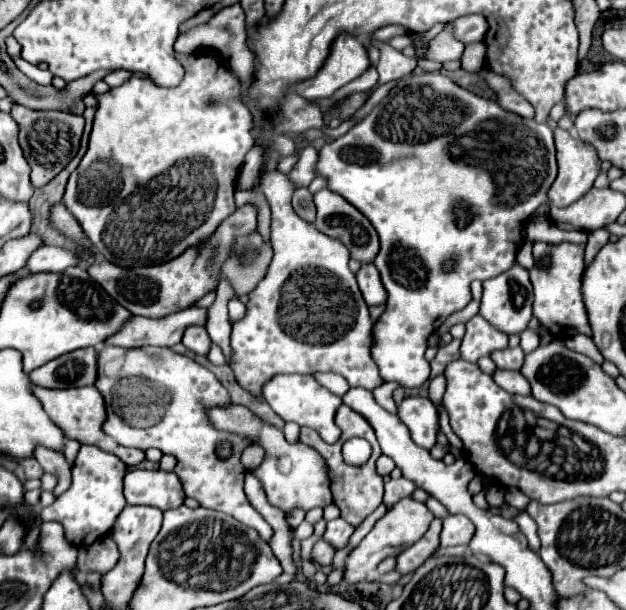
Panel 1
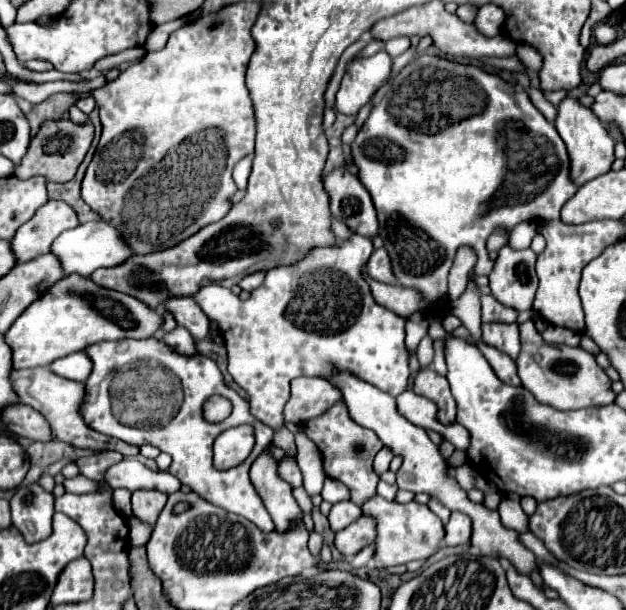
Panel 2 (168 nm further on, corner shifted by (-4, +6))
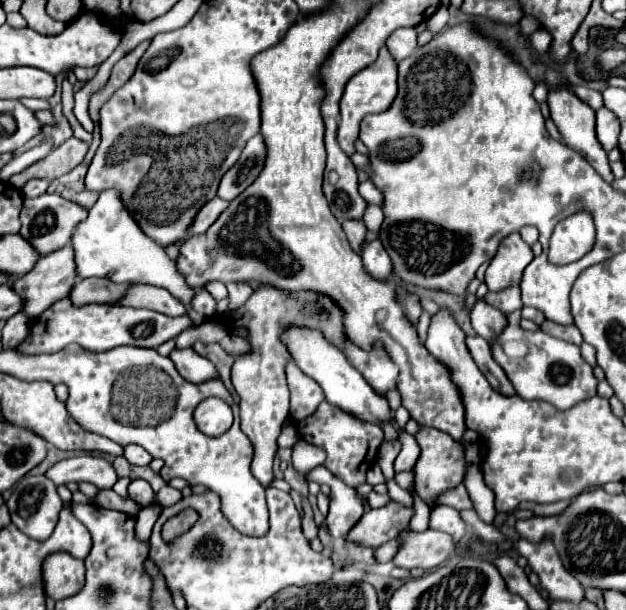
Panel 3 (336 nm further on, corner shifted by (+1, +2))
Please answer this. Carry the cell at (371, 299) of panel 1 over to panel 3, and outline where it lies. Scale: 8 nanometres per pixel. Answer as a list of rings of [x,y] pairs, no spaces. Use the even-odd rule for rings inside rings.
[[[370,242],[362,246],[362,260],[364,260],[364,270],[376,278],[376,280],[390,280],[392,276],[392,262],[382,248],[380,242]]]

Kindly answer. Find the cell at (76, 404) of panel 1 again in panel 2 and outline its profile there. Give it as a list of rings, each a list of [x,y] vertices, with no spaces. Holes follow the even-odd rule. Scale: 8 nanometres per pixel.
[[[31,368],[31,370],[11,370],[11,384],[15,388],[15,394],[19,396],[19,402],[35,408],[39,414],[43,414],[43,418],[49,422],[51,432],[55,436],[55,440],[65,442],[69,446],[75,448],[89,448],[89,450],[115,450],[123,456],[137,456],[139,448],[131,446],[123,440],[105,436],[105,434],[97,434],[95,430],[91,430],[89,426],[85,426],[81,414],[79,414],[79,406],[81,406],[81,398],[85,394],[83,384],[73,382],[73,380],[65,380],[57,374],[53,374],[49,368]]]

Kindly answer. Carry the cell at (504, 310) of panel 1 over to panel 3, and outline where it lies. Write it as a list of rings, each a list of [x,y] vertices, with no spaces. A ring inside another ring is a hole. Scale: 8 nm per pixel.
[[[510,234],[502,240],[496,256],[486,270],[486,286],[490,292],[506,290],[508,286],[520,286],[524,268],[532,262],[534,254],[520,234]]]

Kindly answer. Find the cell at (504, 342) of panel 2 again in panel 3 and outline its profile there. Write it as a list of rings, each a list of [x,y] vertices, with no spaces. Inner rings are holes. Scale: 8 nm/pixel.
[[[482,300],[476,302],[474,310],[470,312],[470,318],[472,318],[472,328],[476,330],[476,334],[488,342],[492,342],[492,338],[496,338],[496,334],[502,334],[504,326],[508,322],[500,310],[496,310],[494,306],[488,306]]]

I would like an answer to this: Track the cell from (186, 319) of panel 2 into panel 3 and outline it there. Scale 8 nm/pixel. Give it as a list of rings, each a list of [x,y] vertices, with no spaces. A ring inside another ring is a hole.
[[[144,284],[132,286],[132,290],[128,290],[128,294],[120,300],[120,304],[154,310],[160,314],[168,314],[172,318],[176,318],[180,314],[188,316],[184,306],[180,306],[180,302],[176,302],[176,298],[172,298],[172,294],[168,294],[168,290],[156,288],[156,286],[144,286]]]

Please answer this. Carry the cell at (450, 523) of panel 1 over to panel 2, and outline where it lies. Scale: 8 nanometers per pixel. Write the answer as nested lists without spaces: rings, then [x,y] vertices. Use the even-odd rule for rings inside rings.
[[[451,512],[451,518],[445,524],[445,532],[447,532],[447,536],[445,536],[447,546],[459,546],[459,544],[469,542],[469,538],[471,538],[469,516],[461,514],[461,512]]]

